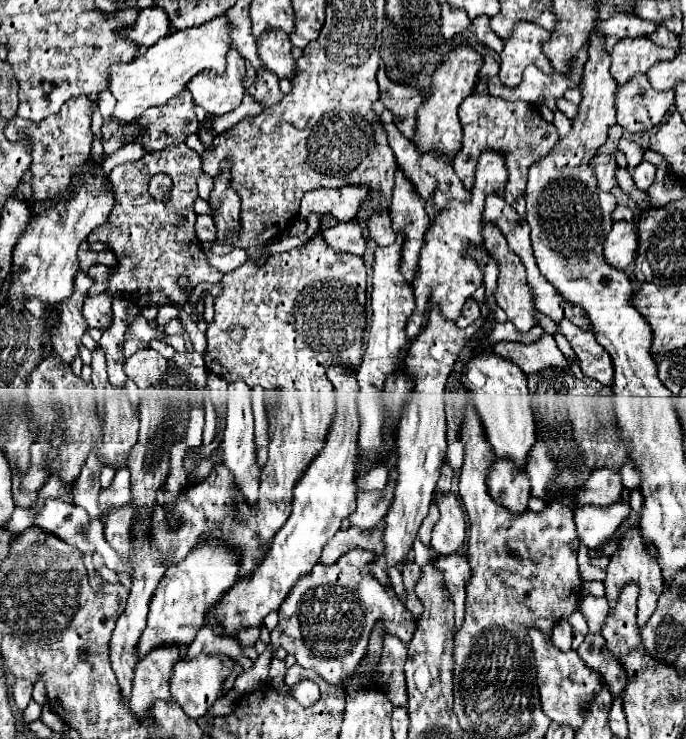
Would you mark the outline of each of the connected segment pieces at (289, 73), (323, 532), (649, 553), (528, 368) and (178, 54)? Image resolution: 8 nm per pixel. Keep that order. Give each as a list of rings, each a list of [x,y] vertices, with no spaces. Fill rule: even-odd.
[[[265,31],[257,41],[259,59],[279,79],[295,77],[295,59],[291,57],[291,43],[285,31]]]
[[[329,367],[327,369],[327,379],[333,383],[335,389],[335,405],[337,405],[337,413],[327,437],[327,445],[325,449],[317,455],[317,459],[309,465],[309,469],[305,471],[305,475],[299,479],[299,483],[293,489],[293,511],[291,517],[287,519],[287,523],[279,529],[279,533],[273,537],[269,553],[265,557],[265,561],[259,565],[259,569],[255,569],[253,575],[249,577],[241,577],[231,591],[227,591],[223,595],[223,599],[217,603],[217,607],[211,609],[211,613],[207,615],[207,623],[213,627],[213,631],[217,635],[225,633],[225,635],[235,635],[237,631],[241,631],[243,627],[259,627],[265,619],[267,613],[271,611],[279,611],[283,599],[289,595],[291,587],[307,573],[311,571],[311,567],[319,561],[321,551],[325,547],[325,543],[339,531],[341,521],[345,517],[349,517],[355,511],[355,493],[357,493],[357,471],[355,471],[355,463],[361,457],[359,453],[359,445],[357,445],[357,435],[359,435],[359,415],[357,415],[357,395],[359,395],[359,385],[355,379],[355,371],[347,371],[347,367]]]
[[[631,527],[627,529],[621,539],[619,539],[619,549],[611,555],[611,561],[605,569],[607,573],[607,579],[605,579],[605,597],[609,601],[609,605],[613,605],[619,597],[619,591],[623,585],[627,583],[635,583],[639,585],[639,613],[637,613],[637,623],[639,627],[643,627],[647,623],[647,619],[653,615],[655,611],[655,603],[659,599],[659,595],[663,593],[663,575],[659,571],[659,563],[655,559],[655,551],[651,549],[651,543],[643,541],[643,537],[639,535],[639,529],[637,527]]]
[[[543,333],[535,343],[495,343],[493,351],[515,365],[519,365],[525,373],[537,373],[545,367],[567,367],[567,359],[559,351],[551,333]]]
[[[221,15],[199,27],[175,31],[175,33],[159,39],[155,45],[151,45],[147,49],[147,53],[139,55],[131,63],[111,65],[109,91],[117,99],[113,119],[117,119],[121,123],[135,121],[149,107],[165,105],[171,97],[179,95],[197,73],[201,73],[205,69],[213,69],[213,71],[221,73],[225,69],[225,55],[231,47],[227,27],[229,25],[225,21],[225,15]]]

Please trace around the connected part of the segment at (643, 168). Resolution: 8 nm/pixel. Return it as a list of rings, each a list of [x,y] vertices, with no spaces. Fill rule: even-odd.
[[[643,161],[639,167],[635,167],[635,169],[631,171],[631,177],[633,177],[633,181],[635,181],[637,189],[647,191],[647,189],[651,187],[651,183],[653,183],[653,177],[655,177],[655,167],[653,167],[651,163]]]

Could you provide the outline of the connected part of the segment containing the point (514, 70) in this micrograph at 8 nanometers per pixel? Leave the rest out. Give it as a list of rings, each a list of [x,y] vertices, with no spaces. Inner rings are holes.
[[[529,21],[515,23],[513,35],[505,41],[505,49],[501,53],[501,83],[507,87],[519,85],[527,65],[537,65],[543,73],[553,73],[553,67],[541,49],[547,39],[549,31],[543,27]]]

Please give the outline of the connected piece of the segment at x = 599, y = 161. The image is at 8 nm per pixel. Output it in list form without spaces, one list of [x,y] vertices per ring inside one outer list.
[[[597,155],[593,159],[593,169],[595,169],[595,175],[599,179],[601,191],[611,191],[613,187],[617,187],[617,179],[615,179],[617,161],[613,155]]]

